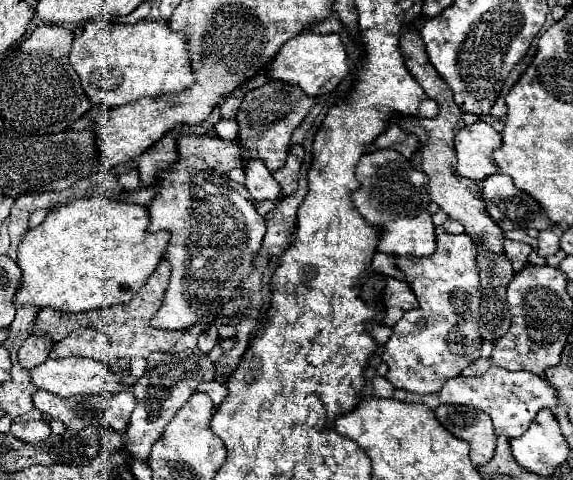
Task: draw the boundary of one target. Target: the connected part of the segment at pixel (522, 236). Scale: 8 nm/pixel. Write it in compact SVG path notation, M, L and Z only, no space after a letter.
M517 229L513 231L503 231L503 236L515 241L527 243L531 245L534 250L537 250L537 239L531 238L526 230Z

